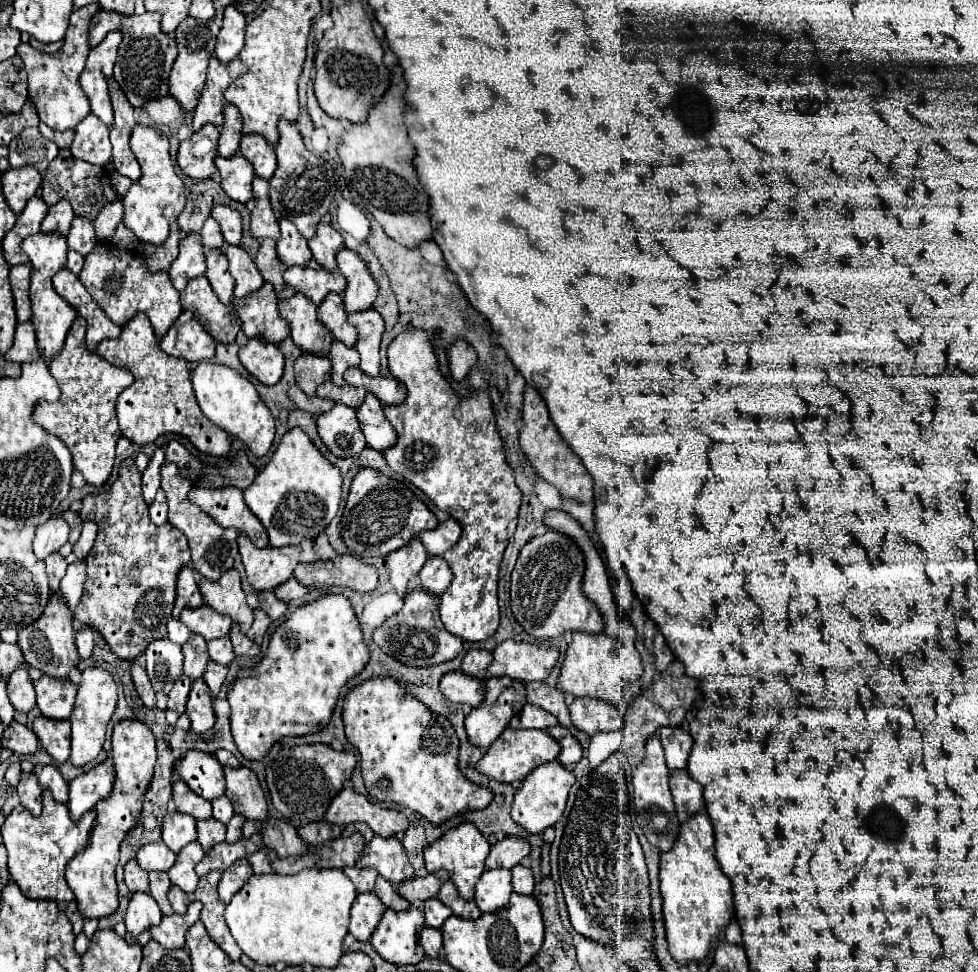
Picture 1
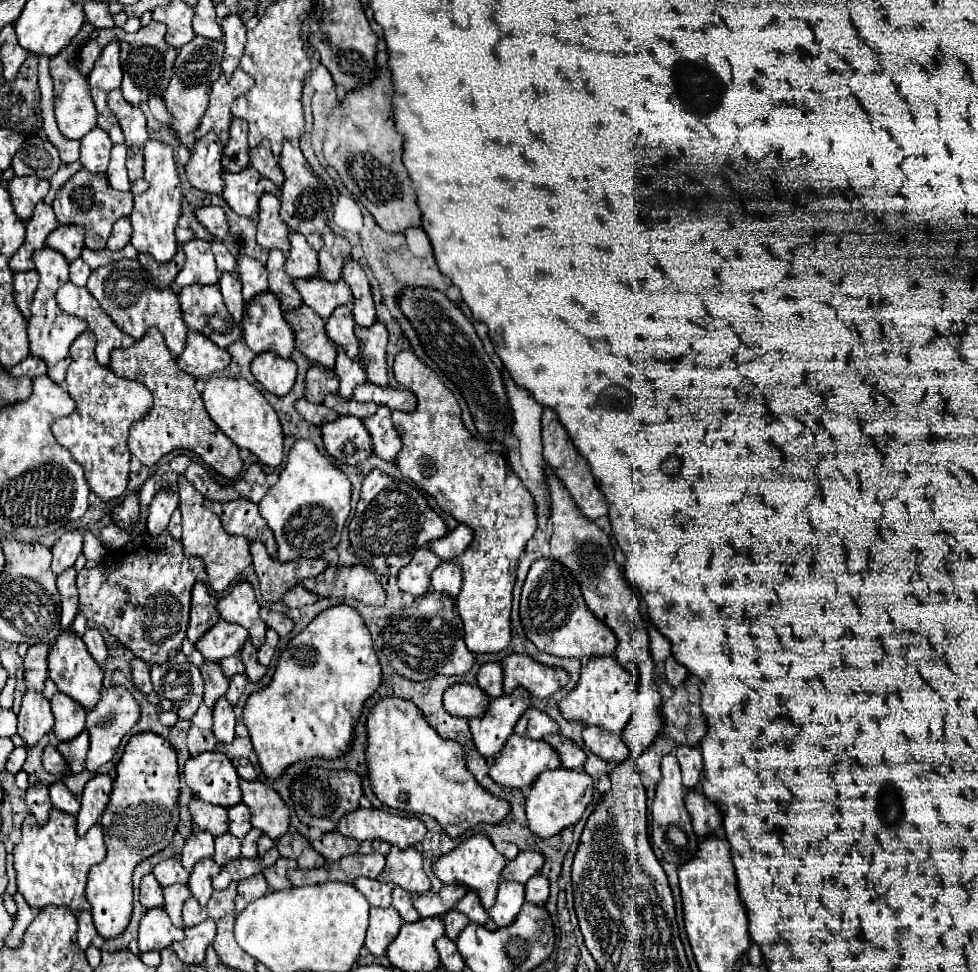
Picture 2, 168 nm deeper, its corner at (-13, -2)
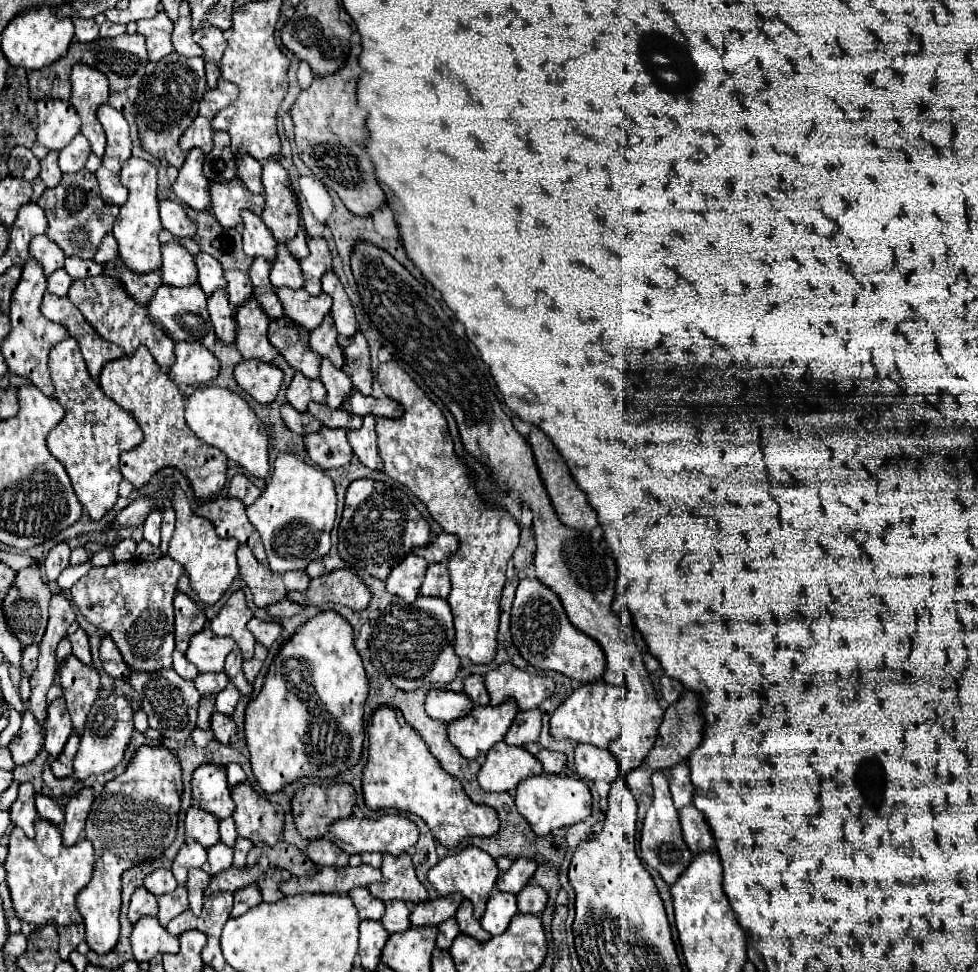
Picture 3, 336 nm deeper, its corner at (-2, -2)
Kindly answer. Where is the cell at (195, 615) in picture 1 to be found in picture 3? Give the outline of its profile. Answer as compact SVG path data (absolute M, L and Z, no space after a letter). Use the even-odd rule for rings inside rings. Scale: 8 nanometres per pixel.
M205 627L203 631L191 637L191 643L185 655L193 665L197 665L201 673L223 671L225 657L233 649L233 645L235 645L233 639L219 637L209 627Z

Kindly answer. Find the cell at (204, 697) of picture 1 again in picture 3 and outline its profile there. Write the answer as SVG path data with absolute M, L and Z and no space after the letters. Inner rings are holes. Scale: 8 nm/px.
M213 713L213 717L211 717L211 731L213 731L215 739L225 745L225 743L229 743L229 739L237 731L237 727L235 727L231 717L227 717L223 713Z

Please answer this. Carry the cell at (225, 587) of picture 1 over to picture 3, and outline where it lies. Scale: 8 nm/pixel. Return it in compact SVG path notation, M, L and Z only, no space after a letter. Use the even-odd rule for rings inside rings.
M237 589L229 597L229 601L223 605L223 609L217 613L217 617L213 617L209 621L209 625L211 625L213 633L235 639L235 643L241 647L243 659L251 659L253 645L255 645L255 637L247 629L247 623L251 617L253 617L253 613L249 611L249 607L245 603L245 595L241 589Z

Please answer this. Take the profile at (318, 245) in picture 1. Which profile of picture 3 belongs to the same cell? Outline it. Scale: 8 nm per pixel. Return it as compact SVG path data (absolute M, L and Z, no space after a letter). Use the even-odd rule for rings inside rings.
M311 237L309 239L309 255L301 259L301 269L305 277L305 289L311 295L321 293L321 275L331 269L331 251L327 247L327 241L323 237Z

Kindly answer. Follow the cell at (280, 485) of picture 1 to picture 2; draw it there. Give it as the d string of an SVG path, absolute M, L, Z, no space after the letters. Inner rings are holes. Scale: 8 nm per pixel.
M296 441L278 483L268 489L258 507L276 537L278 559L282 563L300 557L316 559L340 541L342 527L350 513L350 479L334 467L312 441Z

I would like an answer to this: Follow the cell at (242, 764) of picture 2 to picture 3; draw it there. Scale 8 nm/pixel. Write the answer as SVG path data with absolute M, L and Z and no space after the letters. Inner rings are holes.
M231 763L231 765L227 765L225 771L227 771L229 785L237 785L237 783L243 783L243 781L245 781L245 771L241 769L239 763Z

